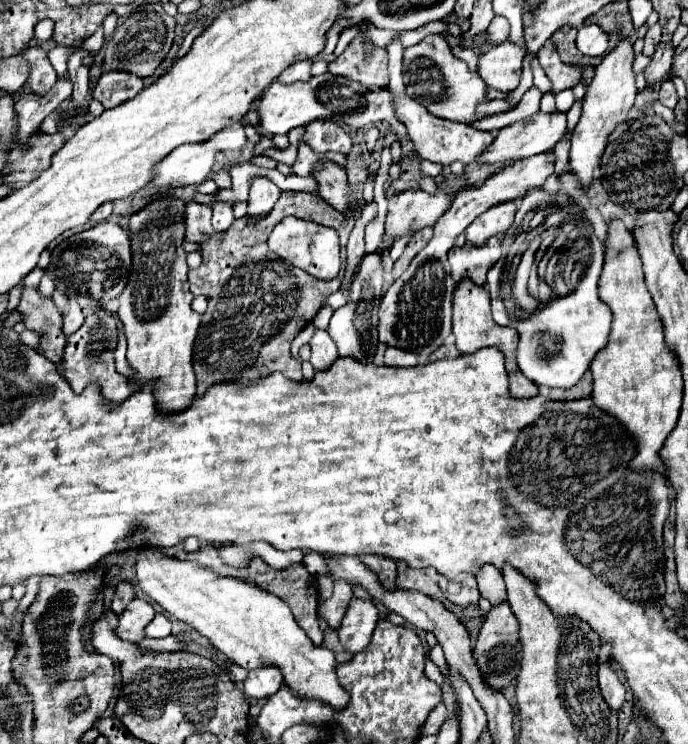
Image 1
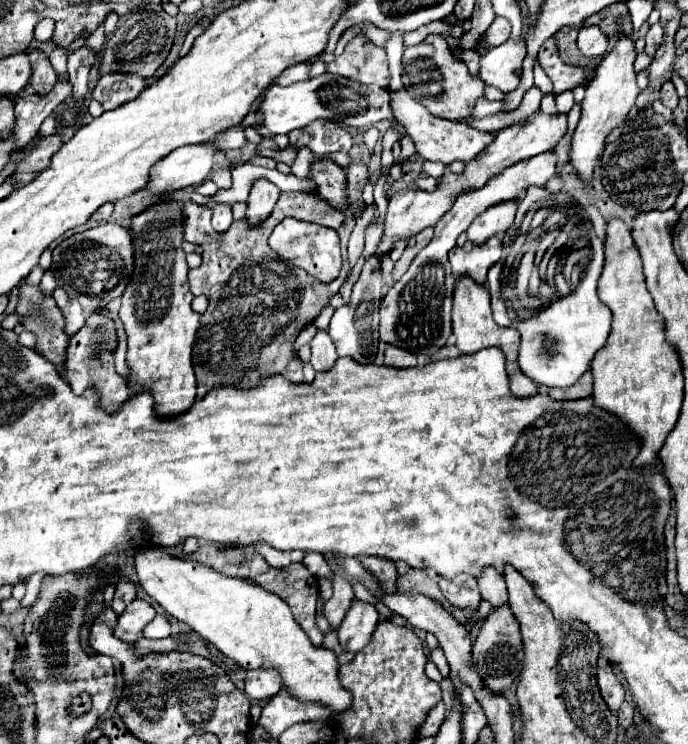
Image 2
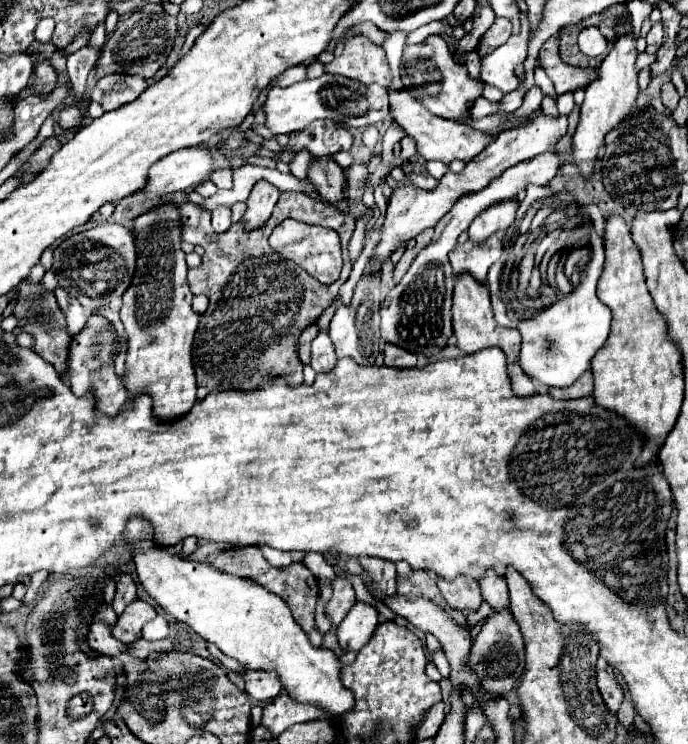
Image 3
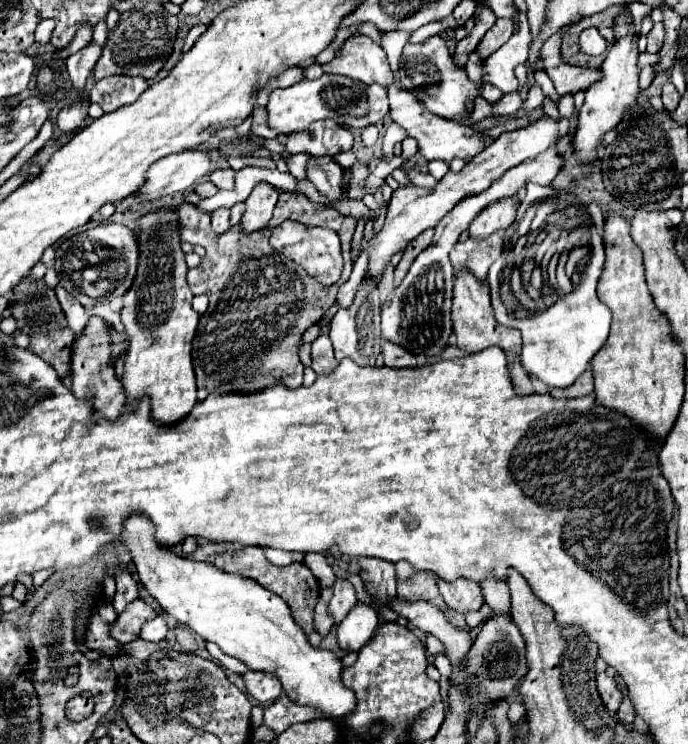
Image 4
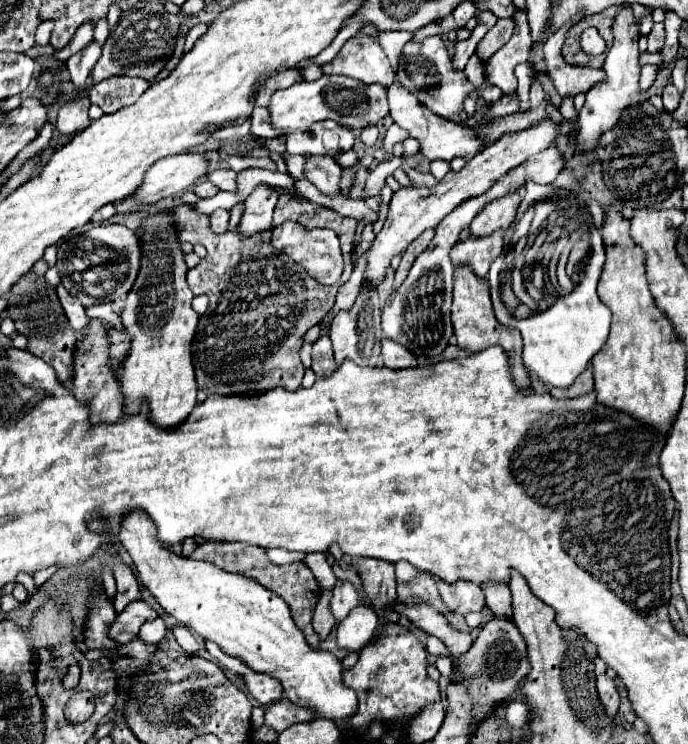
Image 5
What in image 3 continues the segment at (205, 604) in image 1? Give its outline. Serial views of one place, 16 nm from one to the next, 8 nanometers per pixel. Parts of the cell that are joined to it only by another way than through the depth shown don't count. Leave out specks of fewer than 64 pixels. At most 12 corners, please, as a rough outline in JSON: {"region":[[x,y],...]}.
{"region":[[126,536],[142,588],[298,702],[352,708],[336,654],[252,580]]}

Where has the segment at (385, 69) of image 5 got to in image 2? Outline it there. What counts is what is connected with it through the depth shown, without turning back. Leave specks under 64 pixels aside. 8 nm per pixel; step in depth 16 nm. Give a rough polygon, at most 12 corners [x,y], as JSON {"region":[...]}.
{"region":[[362,36],[328,64],[328,72],[388,88],[386,50]]}

